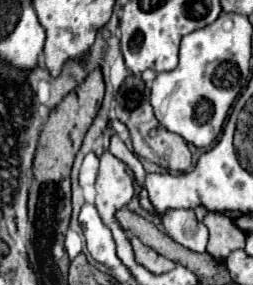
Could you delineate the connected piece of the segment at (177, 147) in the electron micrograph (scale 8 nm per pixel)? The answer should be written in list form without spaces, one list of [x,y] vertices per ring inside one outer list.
[[[129,74],[125,78],[125,82],[121,84],[121,88],[115,92],[115,116],[129,128],[129,134],[133,140],[133,152],[139,158],[145,158],[161,168],[169,168],[175,172],[189,170],[193,158],[191,158],[191,150],[189,150],[187,142],[181,136],[171,134],[171,132],[163,130],[163,126],[159,126],[159,122],[153,114],[153,108],[149,104],[149,88],[139,76]]]

